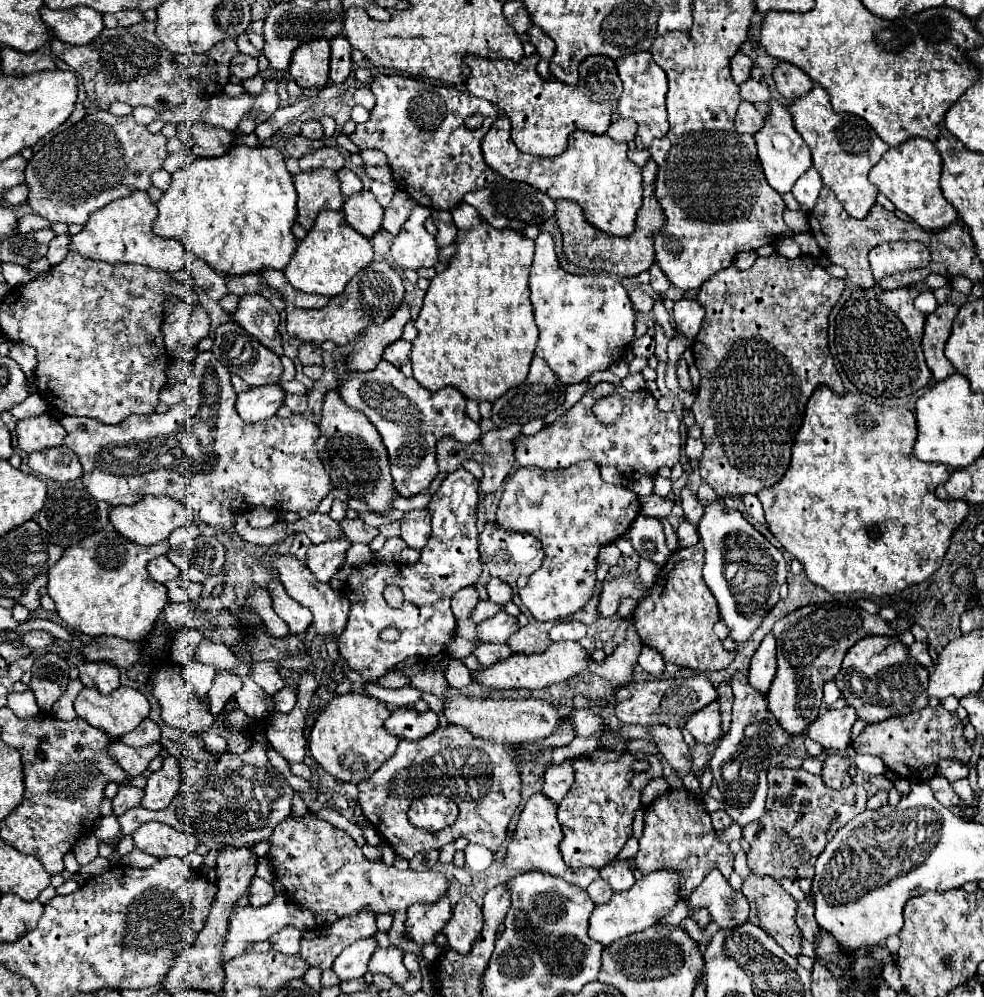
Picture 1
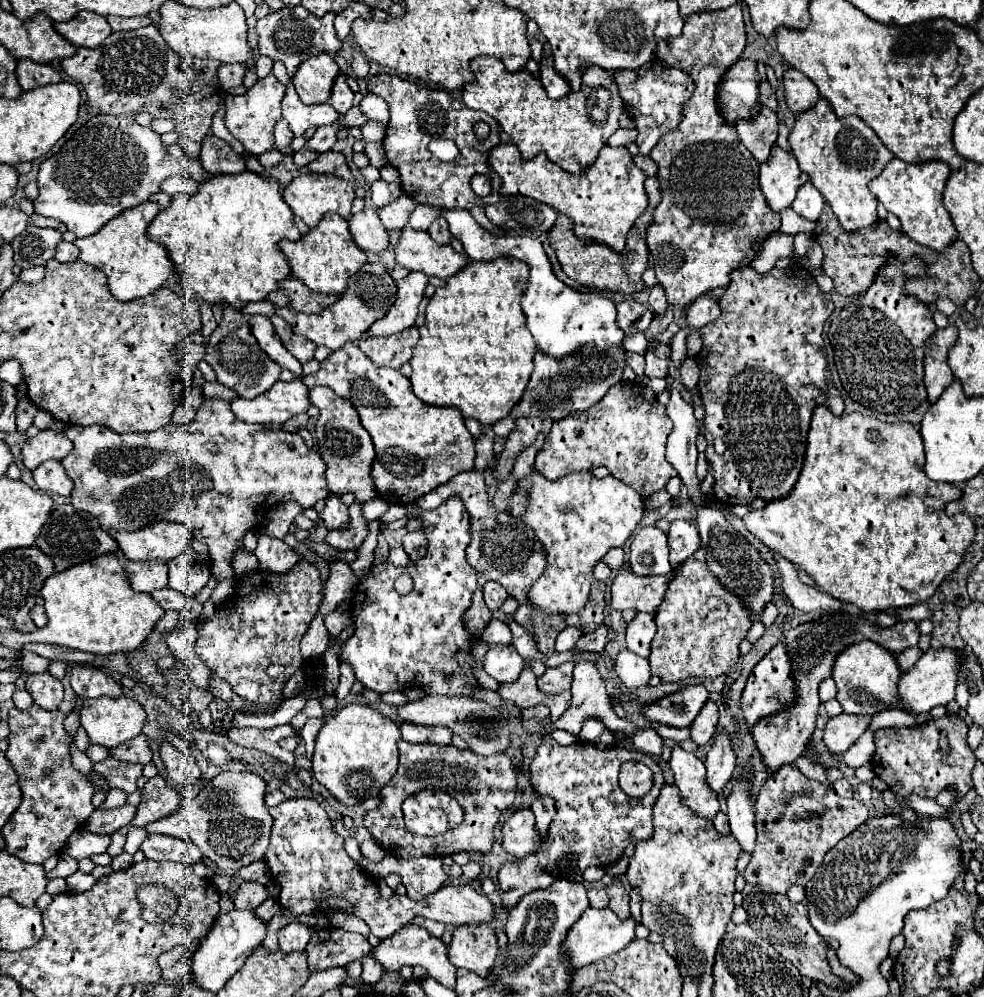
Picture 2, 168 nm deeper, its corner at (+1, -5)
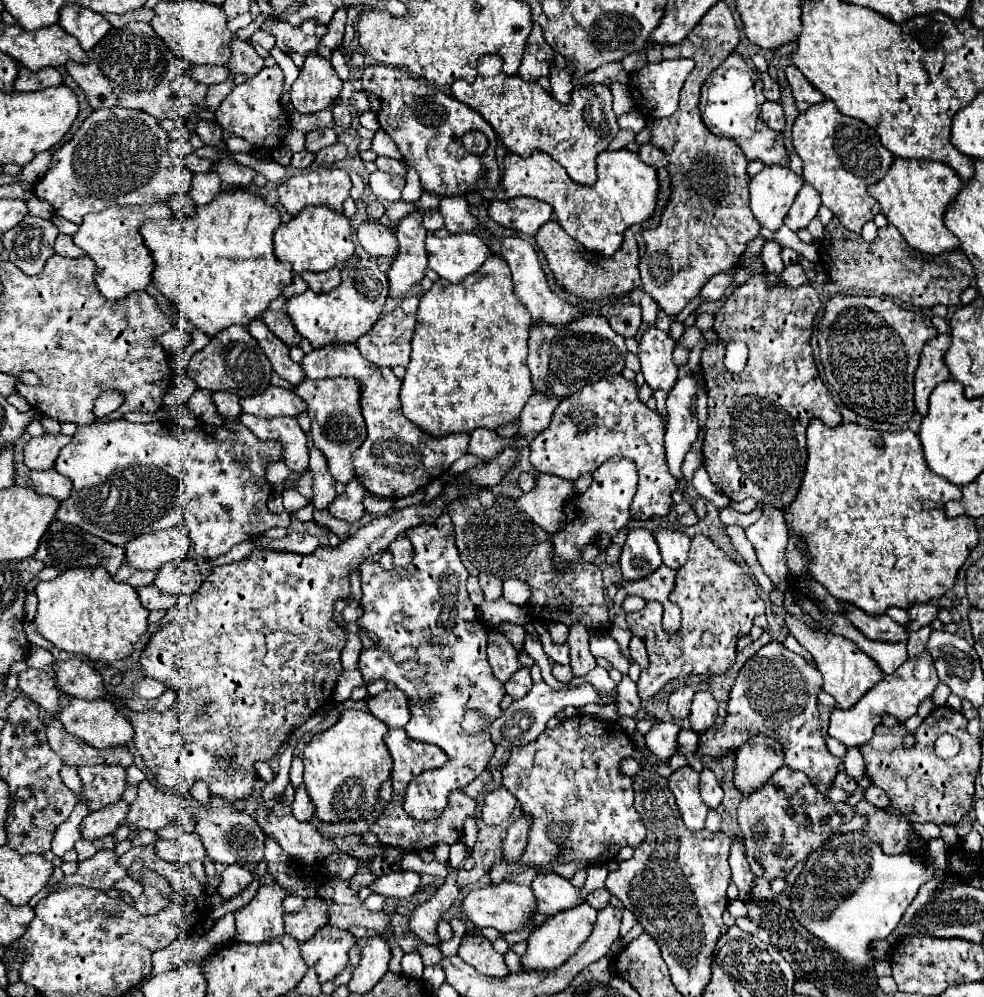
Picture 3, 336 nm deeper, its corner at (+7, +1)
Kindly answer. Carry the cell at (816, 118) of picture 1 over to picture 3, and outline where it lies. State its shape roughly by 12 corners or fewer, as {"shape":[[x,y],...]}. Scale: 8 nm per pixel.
{"shape":[[824,100],[796,116],[802,178],[848,230],[894,160],[876,130]]}

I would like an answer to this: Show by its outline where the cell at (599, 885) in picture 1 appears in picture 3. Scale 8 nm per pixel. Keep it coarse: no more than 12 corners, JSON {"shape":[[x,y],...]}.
{"shape":[[606,888],[594,890],[586,896],[592,908],[600,910],[610,902]]}

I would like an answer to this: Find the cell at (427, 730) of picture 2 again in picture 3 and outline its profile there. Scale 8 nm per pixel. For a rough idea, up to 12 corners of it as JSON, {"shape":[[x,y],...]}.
{"shape":[[448,512],[410,528],[406,568],[360,566],[358,670],[432,678],[404,728],[446,766],[404,812],[430,822],[494,754],[504,684]]}

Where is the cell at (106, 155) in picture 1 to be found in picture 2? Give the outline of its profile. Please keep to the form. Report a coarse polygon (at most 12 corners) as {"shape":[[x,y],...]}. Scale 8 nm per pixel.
{"shape":[[94,116],[40,164],[34,210],[90,236],[174,174],[158,132]]}

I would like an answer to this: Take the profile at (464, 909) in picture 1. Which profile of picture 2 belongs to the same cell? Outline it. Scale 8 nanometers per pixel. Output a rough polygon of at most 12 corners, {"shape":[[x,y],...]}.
{"shape":[[458,926],[448,948],[456,968],[486,978],[494,968],[490,926]]}

